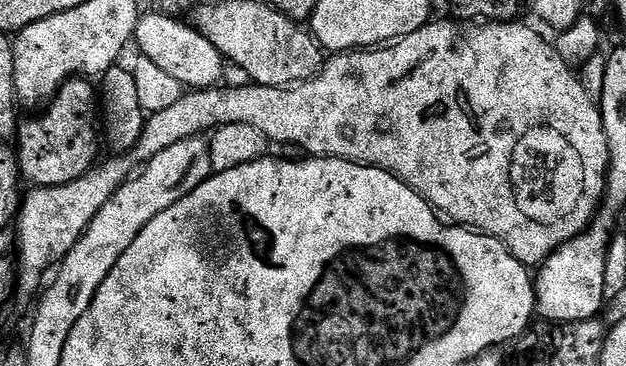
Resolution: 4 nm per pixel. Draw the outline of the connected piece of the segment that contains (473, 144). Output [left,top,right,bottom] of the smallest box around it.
[16,21,610,305]

